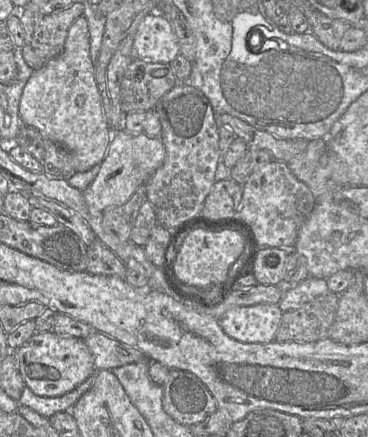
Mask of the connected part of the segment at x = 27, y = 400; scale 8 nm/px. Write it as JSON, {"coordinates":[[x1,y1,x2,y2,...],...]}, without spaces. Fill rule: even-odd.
{"coordinates":[[95,374,75,387,72,391,56,397,42,397,25,387,17,401,19,405,27,406,39,415,49,418,58,412,70,410,78,399,92,386]]}

